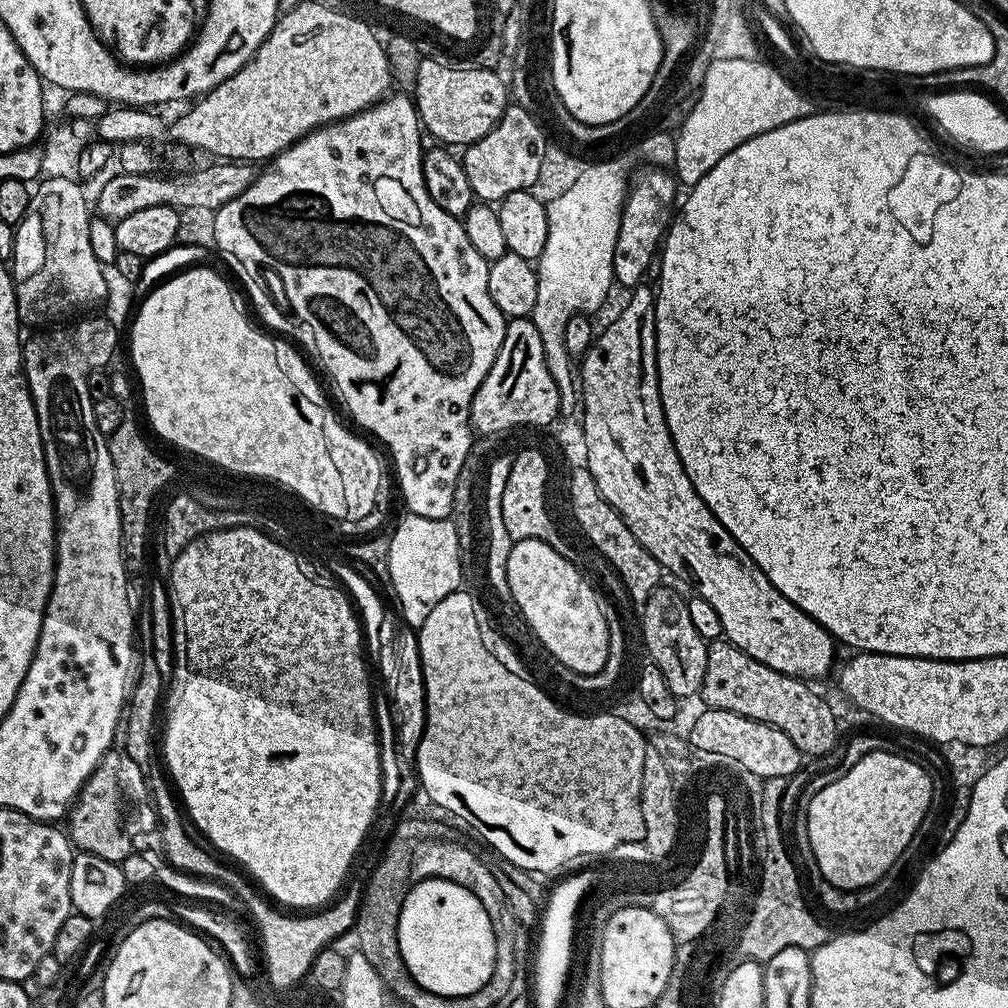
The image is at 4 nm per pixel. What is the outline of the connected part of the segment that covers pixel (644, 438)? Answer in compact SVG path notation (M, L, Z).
M637 287L633 291L630 304L626 307L626 310L622 311L622 314L615 319L612 325L603 329L593 339L588 351L585 352L578 364L578 384L582 389L582 408L584 404L582 423L584 425L586 450L588 451L587 467L590 470L590 474L594 478L594 482L598 482L598 490L604 495L608 505L624 519L626 526L632 531L634 538L638 538L641 546L646 550L650 550L650 554L658 561L661 569L668 571L669 568L672 572L685 572L692 579L692 584L696 587L696 590L694 590L695 595L705 599L714 608L718 617L721 618L723 639L729 640L738 650L750 654L750 658L754 658L758 662L762 662L766 666L770 666L787 676L799 676L801 678L824 676L832 668L832 659L836 656L836 648L838 649L837 641L813 616L806 615L797 604L785 598L772 585L770 578L766 578L766 574L762 569L752 563L750 554L746 554L746 550L742 550L739 542L726 530L726 526L722 526L719 518L708 509L706 502L694 490L694 486L690 482L690 478L678 458L678 450L672 441L672 435L664 417L664 407L660 401L660 379L658 378L658 370L656 369L656 297L651 287L649 289L644 287Z

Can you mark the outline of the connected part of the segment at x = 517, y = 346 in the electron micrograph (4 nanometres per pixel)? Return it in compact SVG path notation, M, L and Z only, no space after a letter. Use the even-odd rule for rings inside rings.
M512 318L504 325L502 346L494 358L494 366L490 366L490 374L478 386L472 403L472 426L477 433L492 436L495 432L508 432L511 428L520 428L523 424L548 424L561 415L558 386L554 386L554 378L550 378L550 370L546 366L546 354L542 350L542 334L538 334L538 326L530 318Z

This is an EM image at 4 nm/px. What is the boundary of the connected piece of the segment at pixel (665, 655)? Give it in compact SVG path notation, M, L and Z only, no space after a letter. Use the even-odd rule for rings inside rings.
M661 586L655 588L642 605L644 612L644 644L648 647L647 659L656 665L656 669L666 678L666 686L670 686L677 698L695 697L706 678L706 658L709 641L698 634L693 625L688 609L688 600L680 597L672 588Z

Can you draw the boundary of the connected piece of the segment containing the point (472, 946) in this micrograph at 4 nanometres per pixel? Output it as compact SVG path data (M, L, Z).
M452 878L416 880L404 894L396 938L408 975L420 988L440 996L469 996L492 979L496 935L490 914L467 883Z

